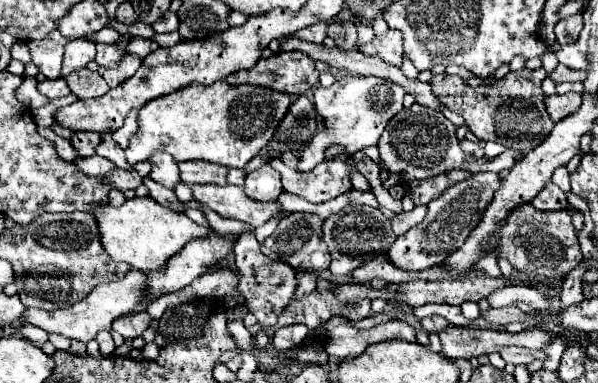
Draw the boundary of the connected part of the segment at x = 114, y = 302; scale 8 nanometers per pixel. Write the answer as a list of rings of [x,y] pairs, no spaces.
[[[130,270],[126,276],[108,282],[108,284],[100,284],[96,286],[88,298],[76,302],[76,306],[70,308],[62,308],[62,310],[54,310],[54,312],[46,312],[46,310],[32,310],[28,308],[28,314],[24,314],[24,322],[22,324],[34,324],[44,328],[48,334],[62,334],[80,342],[90,342],[96,338],[98,332],[106,330],[110,332],[110,322],[122,314],[130,314],[134,310],[136,304],[144,302],[150,296],[150,286],[148,286],[148,276],[144,272],[136,272]]]

